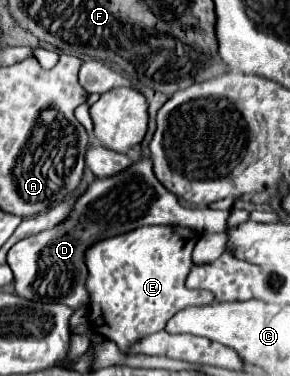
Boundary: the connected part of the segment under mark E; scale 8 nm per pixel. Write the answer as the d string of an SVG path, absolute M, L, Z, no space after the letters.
M141 226L125 236L95 244L87 252L87 290L91 294L89 326L93 332L117 342L125 352L141 336L163 330L167 320L179 310L211 304L211 292L189 290L185 286L197 240L199 234L183 226Z

